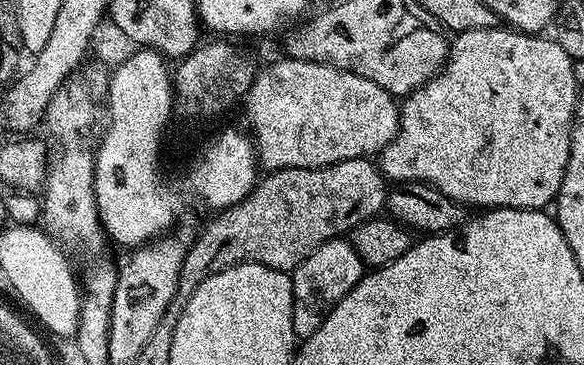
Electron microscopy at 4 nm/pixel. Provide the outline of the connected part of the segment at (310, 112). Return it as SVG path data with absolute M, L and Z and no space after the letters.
M295 57L281 60L272 62L267 69L266 66L259 68L244 98L256 160L263 170L319 169L344 159L373 158L392 143L398 133L400 105L391 93L384 91L384 87L376 87L372 79L324 63L298 61Z

